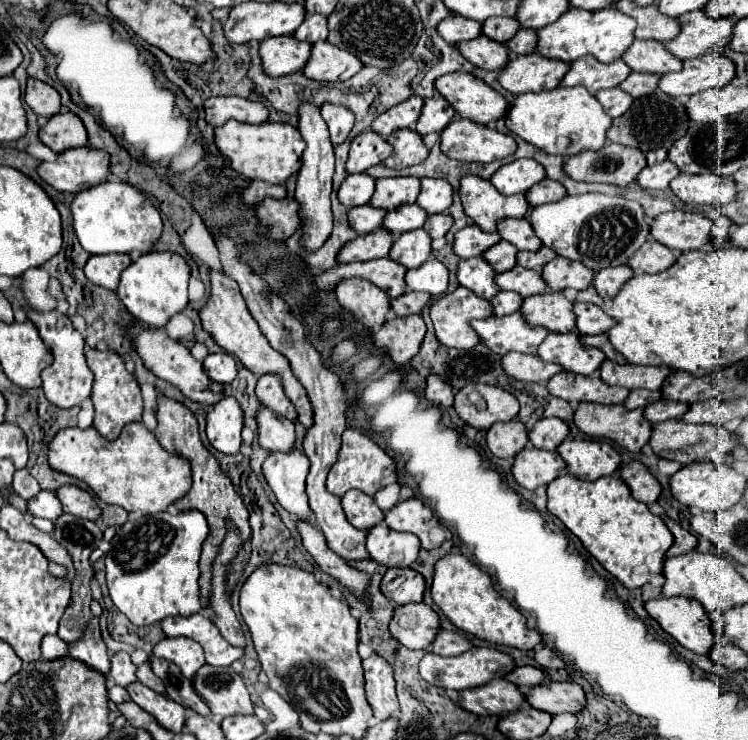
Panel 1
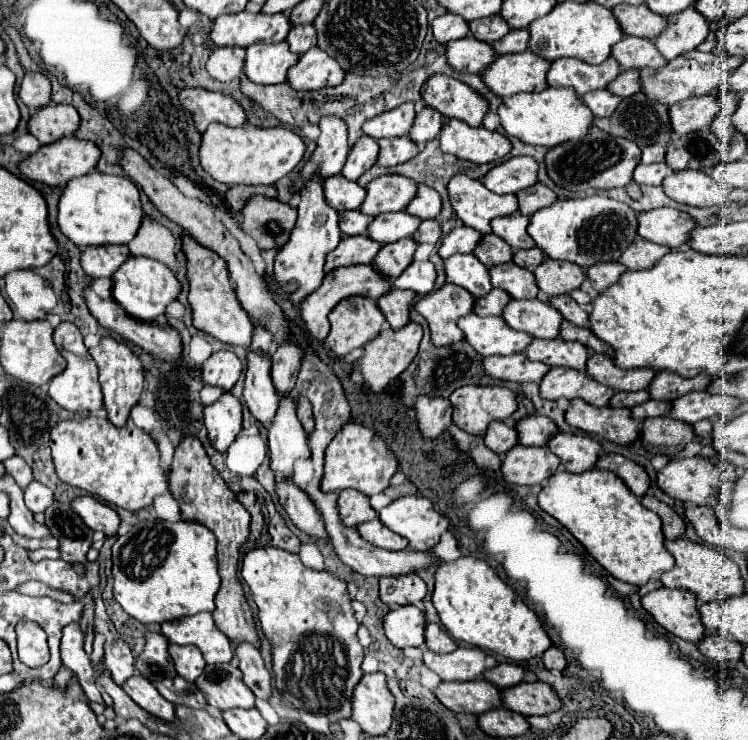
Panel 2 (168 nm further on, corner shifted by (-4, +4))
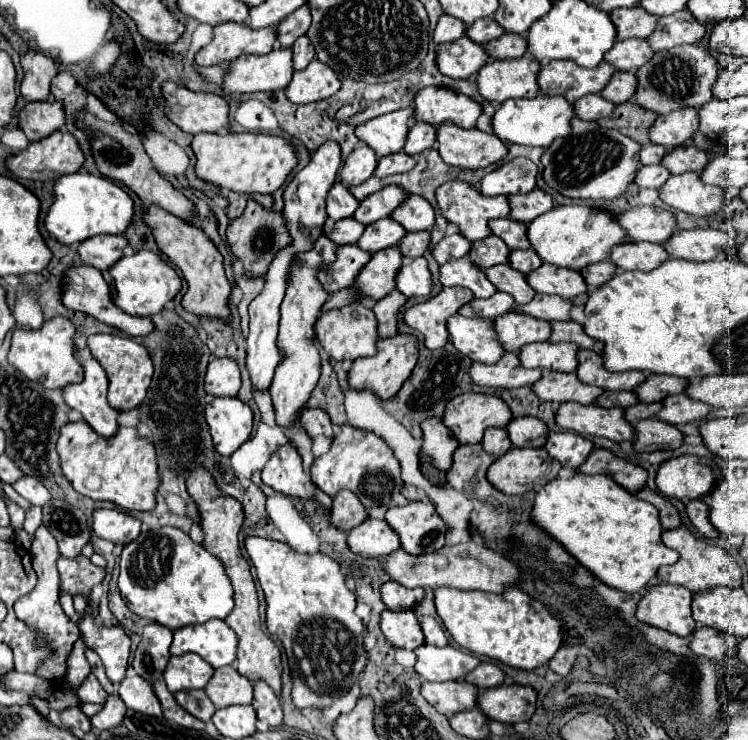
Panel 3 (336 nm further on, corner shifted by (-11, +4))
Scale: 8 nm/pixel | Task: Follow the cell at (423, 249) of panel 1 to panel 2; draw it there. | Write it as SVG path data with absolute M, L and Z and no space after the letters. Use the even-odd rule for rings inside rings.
M410 237L400 239L398 243L384 245L378 251L378 255L374 257L372 265L374 265L374 269L378 269L378 273L382 273L390 281L394 281L412 263L414 249L416 249L416 243Z

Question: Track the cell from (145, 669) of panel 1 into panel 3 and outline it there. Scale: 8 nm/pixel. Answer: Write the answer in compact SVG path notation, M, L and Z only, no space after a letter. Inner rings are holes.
M189 689L189 691L177 691L175 693L175 701L189 711L191 715L199 717L201 721L209 723L213 717L213 703L207 697L207 693L203 689Z

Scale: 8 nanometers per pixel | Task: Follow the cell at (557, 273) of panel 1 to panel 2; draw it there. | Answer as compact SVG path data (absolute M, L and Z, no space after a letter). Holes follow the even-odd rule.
M544 259L544 263L534 269L534 277L538 289L550 297L550 293L570 293L578 289L586 273L576 263Z

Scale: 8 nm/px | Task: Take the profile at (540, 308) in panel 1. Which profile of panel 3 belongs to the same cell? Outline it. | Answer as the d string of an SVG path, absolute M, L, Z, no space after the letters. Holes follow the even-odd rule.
M513 309L501 317L495 317L493 325L507 351L517 351L527 343L549 341L551 331L553 331L549 321L535 319L531 315L525 315Z

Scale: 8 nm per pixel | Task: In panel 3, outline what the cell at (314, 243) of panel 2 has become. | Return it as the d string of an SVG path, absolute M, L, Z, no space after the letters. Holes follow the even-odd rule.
M325 231L315 239L313 247L309 251L303 251L295 255L295 261L291 265L291 275L287 279L287 289L285 289L285 299L281 303L281 327L279 327L279 347L283 347L285 359L275 371L275 379L271 385L271 397L273 397L273 407L275 407L275 417L279 427L293 427L297 413L305 407L307 399L311 397L311 391L317 385L319 373L321 373L321 359L317 345L313 343L315 331L315 319L321 313L323 303L327 301L329 293L323 289L321 281L317 279L319 271L331 265L337 255L337 243L331 243Z

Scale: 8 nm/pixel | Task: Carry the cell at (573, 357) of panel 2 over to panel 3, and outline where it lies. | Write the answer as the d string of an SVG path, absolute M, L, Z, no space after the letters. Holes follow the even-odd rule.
M529 343L527 347L521 347L519 359L523 367L541 367L569 373L579 365L577 351L579 347L575 347L575 343Z

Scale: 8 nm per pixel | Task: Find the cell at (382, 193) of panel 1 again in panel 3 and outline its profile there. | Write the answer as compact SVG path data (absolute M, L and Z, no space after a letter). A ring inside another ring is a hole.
M387 185L377 193L371 193L369 197L365 197L359 205L359 209L355 211L355 219L371 225L383 217L391 217L391 213L409 197L409 193L403 187L397 185Z

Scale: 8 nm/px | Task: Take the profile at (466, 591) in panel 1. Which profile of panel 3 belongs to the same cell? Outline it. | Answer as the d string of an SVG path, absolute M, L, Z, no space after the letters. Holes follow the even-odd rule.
M439 587L435 589L435 607L445 629L463 649L511 667L531 671L545 665L561 645L559 621L541 601L529 597L519 587L507 587L501 593Z

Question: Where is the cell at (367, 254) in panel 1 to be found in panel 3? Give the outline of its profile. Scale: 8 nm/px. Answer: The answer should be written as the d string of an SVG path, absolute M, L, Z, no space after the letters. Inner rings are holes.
M341 245L337 247L337 261L319 273L319 281L323 287L333 293L353 285L355 277L371 259L371 253L359 249L357 245Z

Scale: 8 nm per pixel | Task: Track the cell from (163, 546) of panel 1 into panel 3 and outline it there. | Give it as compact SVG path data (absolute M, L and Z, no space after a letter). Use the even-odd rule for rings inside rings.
M177 527L141 533L123 547L119 565L119 591L129 609L143 619L179 629L183 625L205 623L213 617L225 619L233 609L233 589L223 569L225 565Z

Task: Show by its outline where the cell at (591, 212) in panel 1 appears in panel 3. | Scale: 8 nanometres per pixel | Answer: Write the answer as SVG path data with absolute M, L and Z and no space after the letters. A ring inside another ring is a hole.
M557 205L529 223L527 237L543 261L553 263L557 267L581 271L591 263L607 261L611 249L619 243L625 243L627 231L611 213L603 209L591 209L585 205Z

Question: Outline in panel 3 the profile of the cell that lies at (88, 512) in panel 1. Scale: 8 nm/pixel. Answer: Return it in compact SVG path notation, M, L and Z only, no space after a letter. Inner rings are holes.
M97 509L93 513L93 531L111 543L125 545L141 533L141 523L119 509Z

